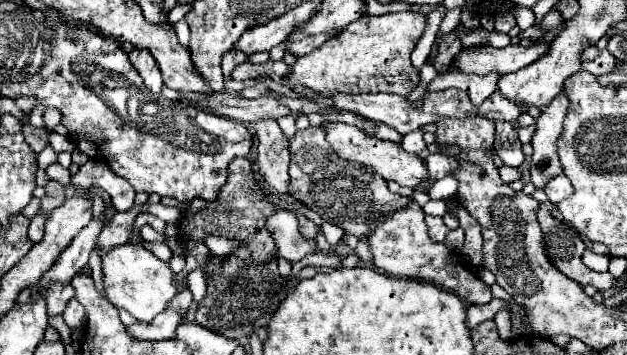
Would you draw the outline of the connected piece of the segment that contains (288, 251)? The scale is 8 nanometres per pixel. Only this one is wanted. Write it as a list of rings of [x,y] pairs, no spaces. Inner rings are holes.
[[[281,210],[267,218],[267,226],[273,232],[275,244],[279,248],[279,256],[283,256],[287,262],[295,264],[303,260],[309,254],[315,254],[317,244],[315,240],[307,240],[301,236],[297,228],[297,216],[289,210]]]

